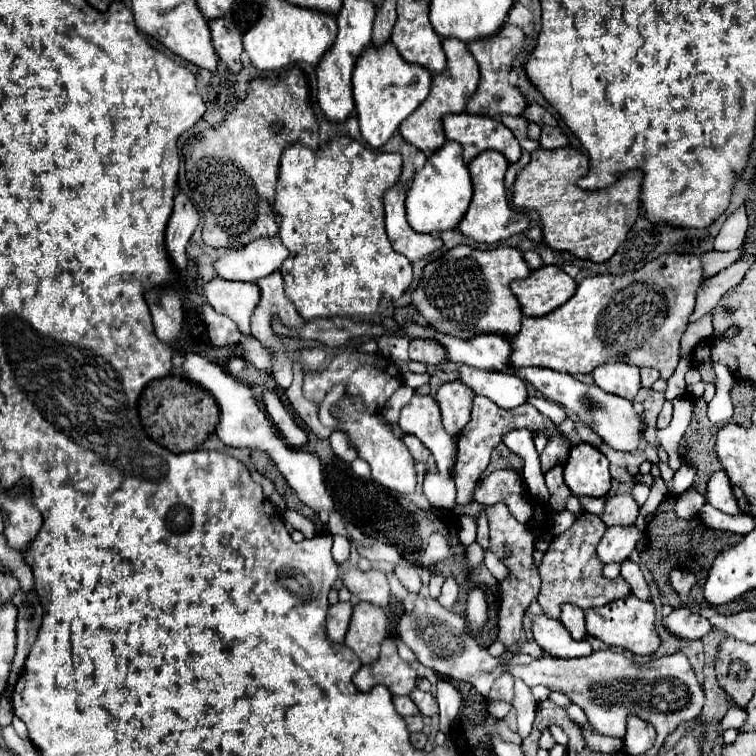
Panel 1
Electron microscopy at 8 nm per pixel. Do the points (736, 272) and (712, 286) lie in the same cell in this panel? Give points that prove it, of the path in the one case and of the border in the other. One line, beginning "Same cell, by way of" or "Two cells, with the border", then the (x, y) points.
Same cell, by way of (723, 280)

